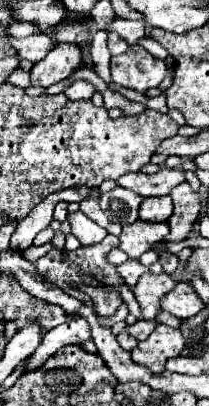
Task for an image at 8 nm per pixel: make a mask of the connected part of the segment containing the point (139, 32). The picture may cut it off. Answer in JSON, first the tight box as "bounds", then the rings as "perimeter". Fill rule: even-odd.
{"bounds":[107,17,145,46],"perimeter":[[[116,17],[109,23],[107,31],[117,32],[129,46],[137,44],[145,36],[145,26],[141,20],[132,21]]]}

